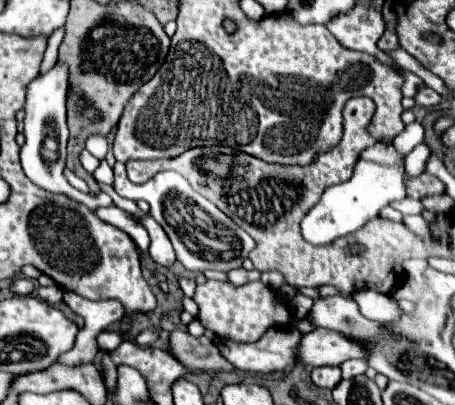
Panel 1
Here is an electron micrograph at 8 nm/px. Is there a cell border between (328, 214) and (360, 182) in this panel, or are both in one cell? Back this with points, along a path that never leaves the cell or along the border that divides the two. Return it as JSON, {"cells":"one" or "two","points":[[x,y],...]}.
{"cells":"one","points":[[341,201]]}

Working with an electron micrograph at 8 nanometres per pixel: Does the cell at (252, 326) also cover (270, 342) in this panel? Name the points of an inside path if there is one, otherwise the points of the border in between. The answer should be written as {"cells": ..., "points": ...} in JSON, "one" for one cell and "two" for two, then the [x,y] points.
{"cells":"two","points":[[216,337],[227,336],[229,339],[237,340],[238,342],[255,342],[261,338],[261,335],[270,326],[284,327],[290,325]]}

